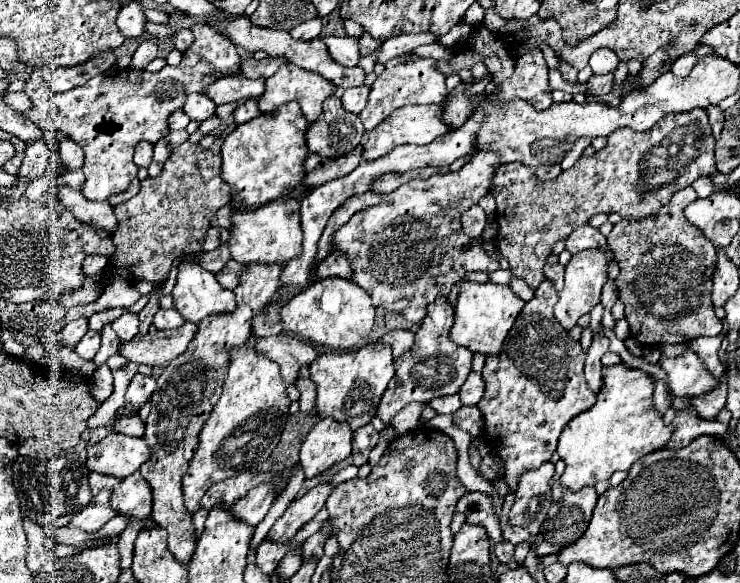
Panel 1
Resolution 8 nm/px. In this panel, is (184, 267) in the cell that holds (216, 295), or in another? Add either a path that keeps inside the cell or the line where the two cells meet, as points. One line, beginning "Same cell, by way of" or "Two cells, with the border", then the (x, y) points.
Same cell, by way of (194, 283)

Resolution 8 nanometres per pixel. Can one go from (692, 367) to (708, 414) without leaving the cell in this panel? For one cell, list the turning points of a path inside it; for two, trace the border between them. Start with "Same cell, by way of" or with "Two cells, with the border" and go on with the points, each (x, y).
Two cells, with the border (691, 399), (704, 396), (705, 394), (708, 394), (709, 392), (712, 392), (713, 390), (720, 388), (725, 383)

